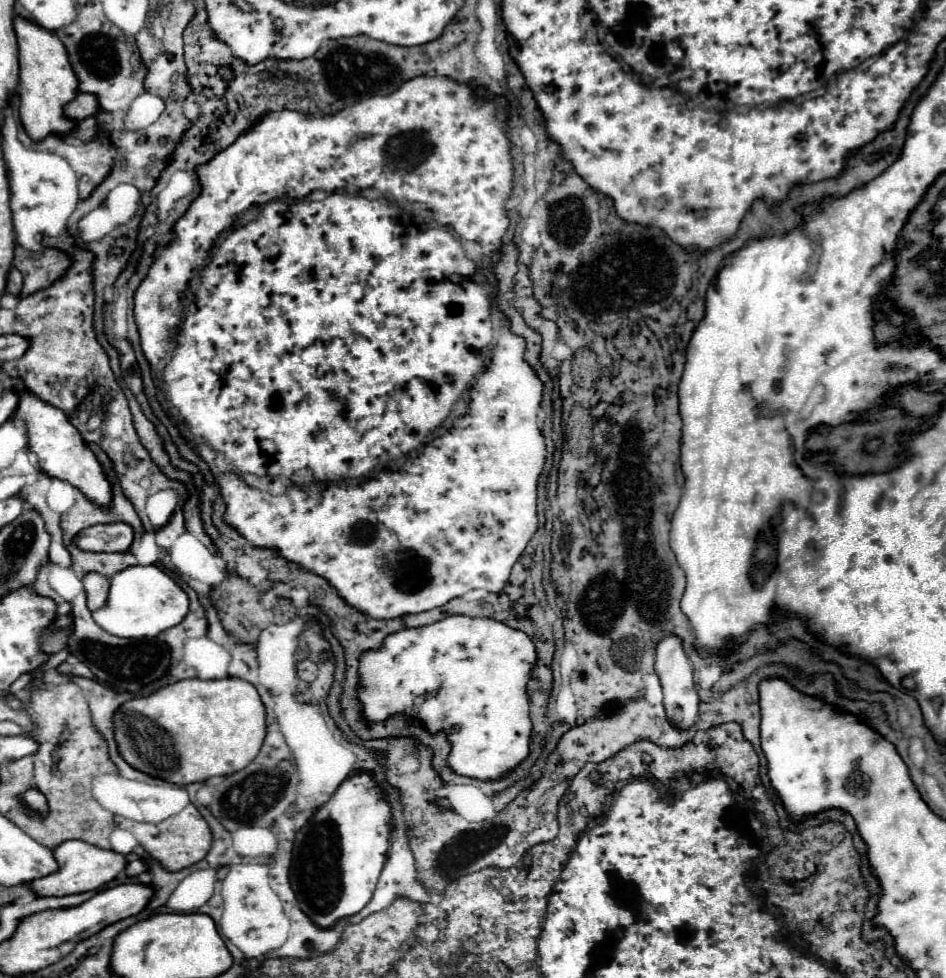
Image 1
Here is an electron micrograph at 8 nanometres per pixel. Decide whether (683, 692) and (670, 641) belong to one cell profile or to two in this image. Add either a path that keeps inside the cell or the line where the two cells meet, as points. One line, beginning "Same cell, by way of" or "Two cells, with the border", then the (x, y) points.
Same cell, by way of (671, 669)

